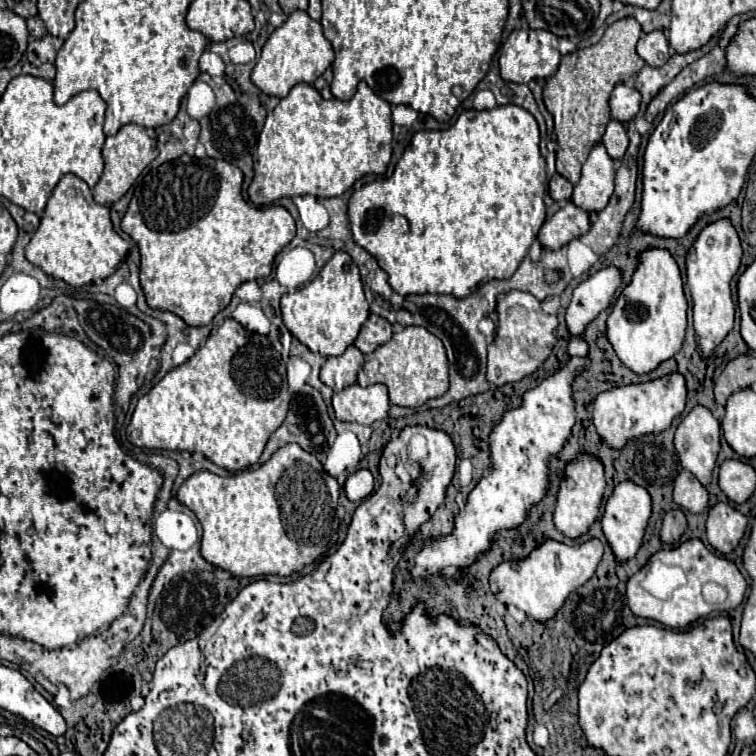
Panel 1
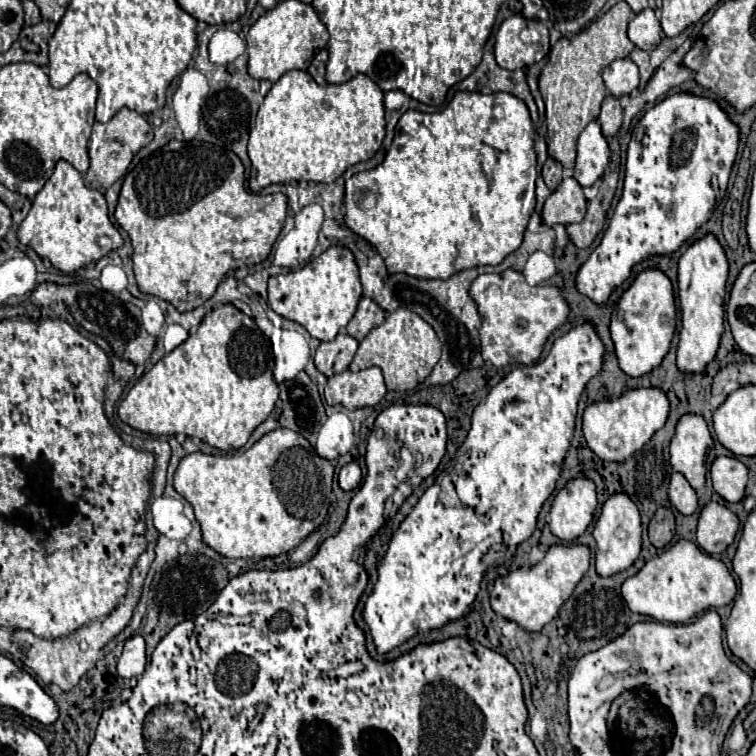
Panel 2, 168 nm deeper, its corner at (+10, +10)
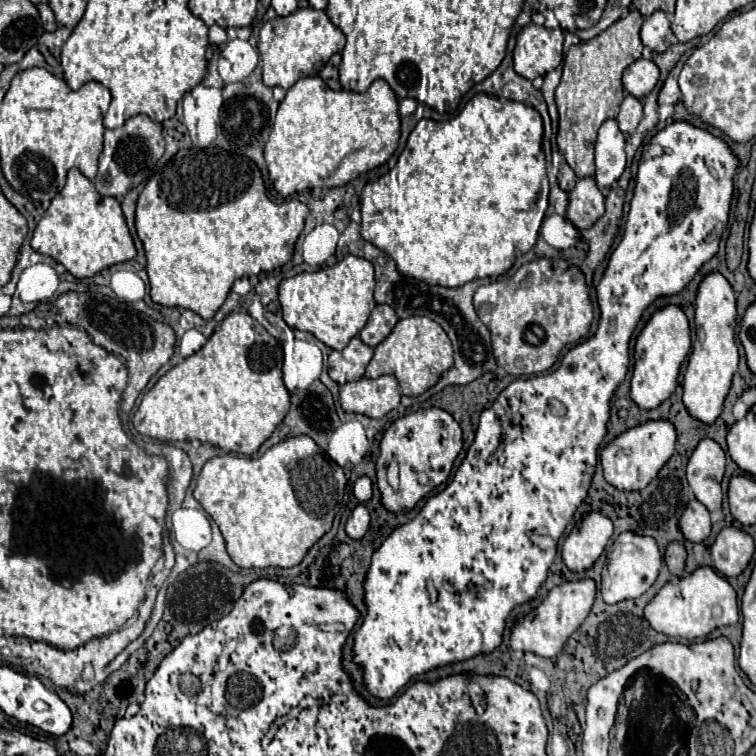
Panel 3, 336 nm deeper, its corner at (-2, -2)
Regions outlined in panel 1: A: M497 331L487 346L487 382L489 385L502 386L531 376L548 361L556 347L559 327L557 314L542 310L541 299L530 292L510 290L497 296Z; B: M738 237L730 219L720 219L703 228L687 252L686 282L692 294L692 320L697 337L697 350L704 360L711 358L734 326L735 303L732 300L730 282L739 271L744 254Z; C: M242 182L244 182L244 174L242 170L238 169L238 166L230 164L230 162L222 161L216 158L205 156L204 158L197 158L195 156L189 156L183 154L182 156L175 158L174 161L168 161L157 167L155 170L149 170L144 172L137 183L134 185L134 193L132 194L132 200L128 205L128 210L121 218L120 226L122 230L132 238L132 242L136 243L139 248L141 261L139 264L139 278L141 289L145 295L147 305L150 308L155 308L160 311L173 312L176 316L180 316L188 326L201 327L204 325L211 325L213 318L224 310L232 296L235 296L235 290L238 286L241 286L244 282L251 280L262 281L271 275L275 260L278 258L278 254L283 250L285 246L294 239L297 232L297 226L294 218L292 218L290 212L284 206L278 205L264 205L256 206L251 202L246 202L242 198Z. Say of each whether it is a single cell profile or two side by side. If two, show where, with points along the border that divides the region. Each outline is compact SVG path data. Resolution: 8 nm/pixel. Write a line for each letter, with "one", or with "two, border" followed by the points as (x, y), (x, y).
A: one
B: one
C: one

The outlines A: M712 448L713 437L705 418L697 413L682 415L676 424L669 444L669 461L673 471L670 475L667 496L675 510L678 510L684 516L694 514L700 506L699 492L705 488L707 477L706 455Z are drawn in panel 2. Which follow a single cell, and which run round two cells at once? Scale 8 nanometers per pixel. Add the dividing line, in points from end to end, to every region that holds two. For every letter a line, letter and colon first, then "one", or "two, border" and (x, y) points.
A: two, border (673, 471), (679, 471), (698, 492)

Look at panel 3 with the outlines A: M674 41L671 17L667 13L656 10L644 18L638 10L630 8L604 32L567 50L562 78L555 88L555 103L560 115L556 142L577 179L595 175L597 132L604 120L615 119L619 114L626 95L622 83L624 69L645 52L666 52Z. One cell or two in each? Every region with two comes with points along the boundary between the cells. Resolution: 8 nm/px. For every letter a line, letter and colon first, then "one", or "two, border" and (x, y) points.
A: two, border (644, 18), (641, 23), (639, 36), (646, 51)

